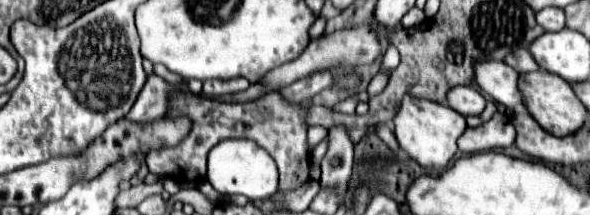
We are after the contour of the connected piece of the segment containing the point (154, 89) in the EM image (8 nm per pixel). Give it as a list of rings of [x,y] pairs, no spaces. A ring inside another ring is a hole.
[[[156,74],[148,76],[148,80],[146,80],[134,108],[128,112],[126,120],[136,122],[136,124],[148,124],[148,122],[154,122],[154,118],[162,118],[166,114],[166,94],[176,88],[186,90],[186,84],[168,86]]]

